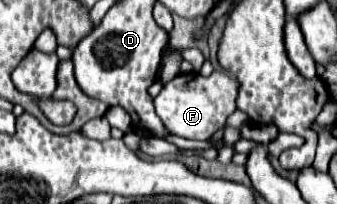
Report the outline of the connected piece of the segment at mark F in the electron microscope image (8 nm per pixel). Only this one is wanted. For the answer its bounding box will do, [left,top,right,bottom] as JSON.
[154,72,238,140]

